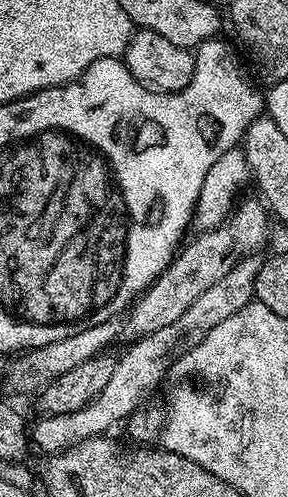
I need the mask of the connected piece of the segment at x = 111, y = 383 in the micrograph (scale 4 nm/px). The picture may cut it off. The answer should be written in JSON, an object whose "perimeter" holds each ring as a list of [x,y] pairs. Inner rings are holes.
{"perimeter":[[[242,258],[233,265],[231,270],[211,290],[199,294],[187,310],[179,318],[179,322],[171,322],[171,326],[163,326],[163,330],[155,330],[142,340],[132,341],[125,353],[120,353],[115,374],[107,382],[103,394],[99,394],[83,410],[75,410],[71,414],[59,414],[58,416],[41,416],[38,424],[31,428],[31,440],[38,444],[45,451],[45,454],[56,454],[64,452],[65,449],[75,446],[92,436],[104,436],[116,426],[120,420],[128,421],[138,411],[137,408],[146,398],[147,392],[156,386],[161,375],[165,372],[165,359],[169,356],[169,347],[177,344],[180,340],[196,342],[202,336],[211,331],[223,318],[231,318],[243,306],[247,306],[253,300],[253,287],[255,286],[255,274],[259,264],[256,259]]]}

